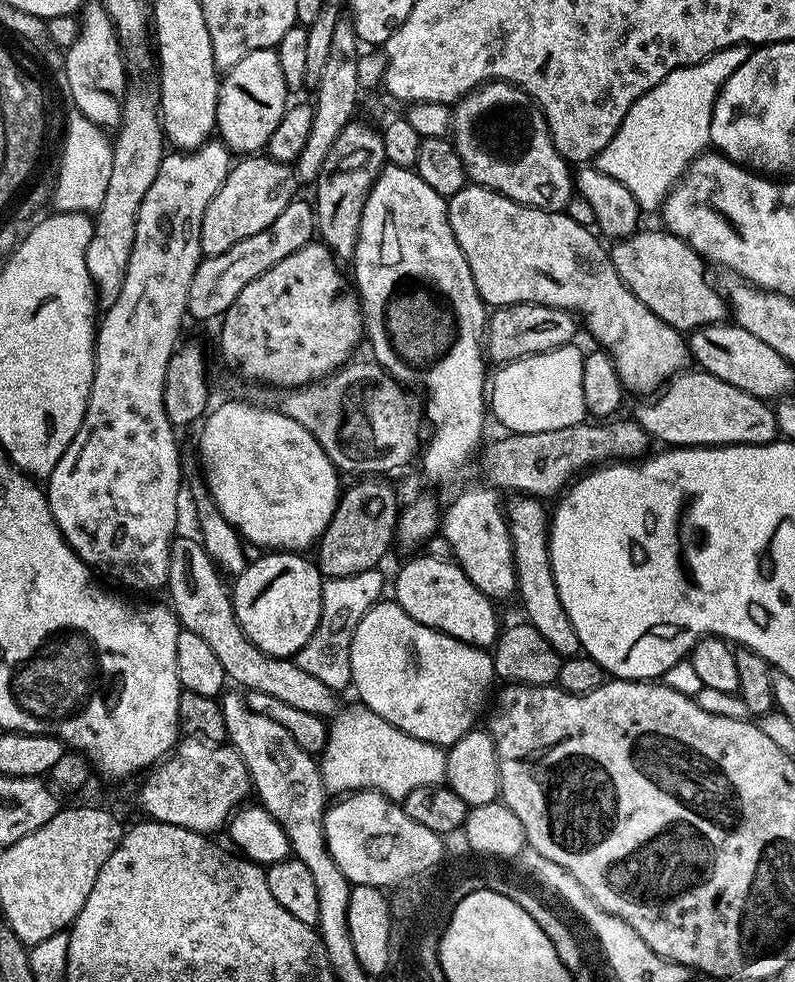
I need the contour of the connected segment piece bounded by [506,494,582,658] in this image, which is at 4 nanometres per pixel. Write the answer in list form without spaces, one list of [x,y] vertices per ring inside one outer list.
[[[527,494],[517,495],[516,500],[507,501],[506,519],[508,522],[508,533],[512,539],[512,549],[514,550],[514,570],[516,571],[516,596],[520,604],[524,607],[527,623],[534,626],[534,630],[538,630],[538,634],[542,634],[542,638],[546,638],[546,642],[550,642],[550,646],[554,646],[554,650],[561,658],[573,657],[581,655],[580,639],[578,638],[578,630],[574,630],[574,626],[570,622],[570,614],[566,614],[566,606],[562,606],[562,598],[558,598],[558,586],[554,582],[554,570],[550,562],[550,550],[548,549],[548,529],[550,527],[550,516],[539,499],[533,498]]]

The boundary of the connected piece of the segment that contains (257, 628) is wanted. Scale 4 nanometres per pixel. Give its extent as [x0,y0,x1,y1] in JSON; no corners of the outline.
[231,550,324,658]

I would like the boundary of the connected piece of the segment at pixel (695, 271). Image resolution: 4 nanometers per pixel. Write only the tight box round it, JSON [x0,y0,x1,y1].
[610,230,726,334]

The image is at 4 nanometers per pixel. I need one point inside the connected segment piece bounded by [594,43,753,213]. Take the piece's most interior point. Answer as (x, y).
(668, 127)

